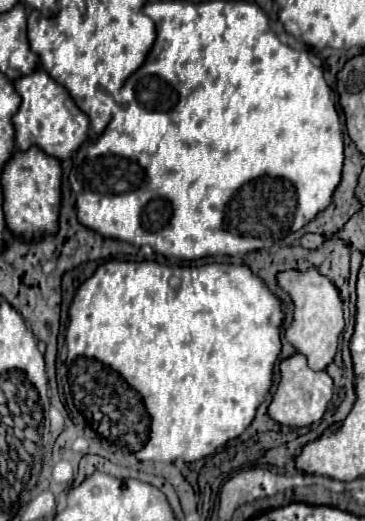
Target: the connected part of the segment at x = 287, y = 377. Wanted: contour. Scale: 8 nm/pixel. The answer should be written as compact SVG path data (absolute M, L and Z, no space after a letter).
M295 354L281 362L281 382L277 386L277 392L269 404L269 416L285 426L291 428L303 428L311 426L313 422L319 422L333 398L333 380L325 370L313 372L307 366L307 360L303 354Z

